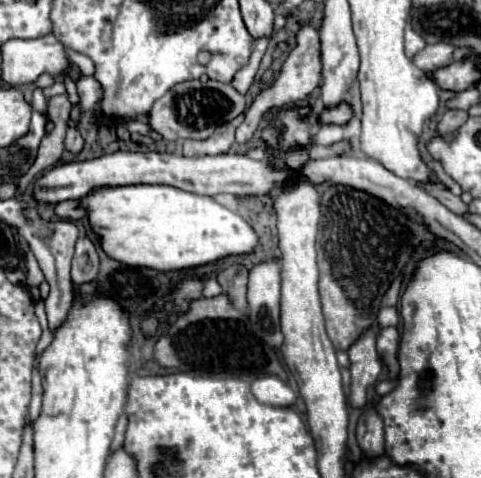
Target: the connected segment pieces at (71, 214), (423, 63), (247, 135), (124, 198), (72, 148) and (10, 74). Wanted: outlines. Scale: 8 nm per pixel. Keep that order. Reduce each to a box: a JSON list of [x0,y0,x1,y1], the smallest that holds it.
[[56,200,86,220],[414,42,456,70],[236,26,322,144],[82,184,260,272],[64,128,84,154],[2,34,70,86]]

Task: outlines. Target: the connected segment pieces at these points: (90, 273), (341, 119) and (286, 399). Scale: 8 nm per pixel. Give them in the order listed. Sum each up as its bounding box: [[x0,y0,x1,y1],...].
[[72,236,98,284],[320,102,352,124],[252,376,296,406]]

